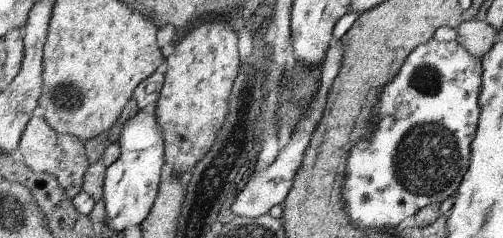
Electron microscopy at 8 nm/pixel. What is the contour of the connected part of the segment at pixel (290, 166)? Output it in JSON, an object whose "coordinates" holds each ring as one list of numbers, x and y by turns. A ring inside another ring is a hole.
{"coordinates":[[338,40,336,47,327,50,325,54,323,67,321,68,321,86,318,88,306,114,293,130,290,141,278,152,278,156,266,170,252,173,249,181,236,194,236,198,232,202,232,210,230,210,232,214,230,216,256,218,269,213,270,208,275,204,283,204,283,200,293,185,296,173,302,164,305,150,308,148,313,132,319,125,325,104,327,103,327,94,331,89,332,83,335,81,336,75,339,73,342,57,343,47,341,46,341,40]]}

